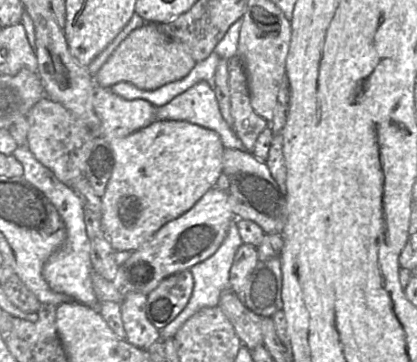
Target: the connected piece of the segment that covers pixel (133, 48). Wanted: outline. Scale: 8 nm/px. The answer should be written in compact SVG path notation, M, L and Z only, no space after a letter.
M146 23L132 31L100 68L94 81L96 85L110 88L119 82L127 82L142 90L155 90L165 84L178 81L187 76L196 65L189 49L181 42L163 33L158 24Z

